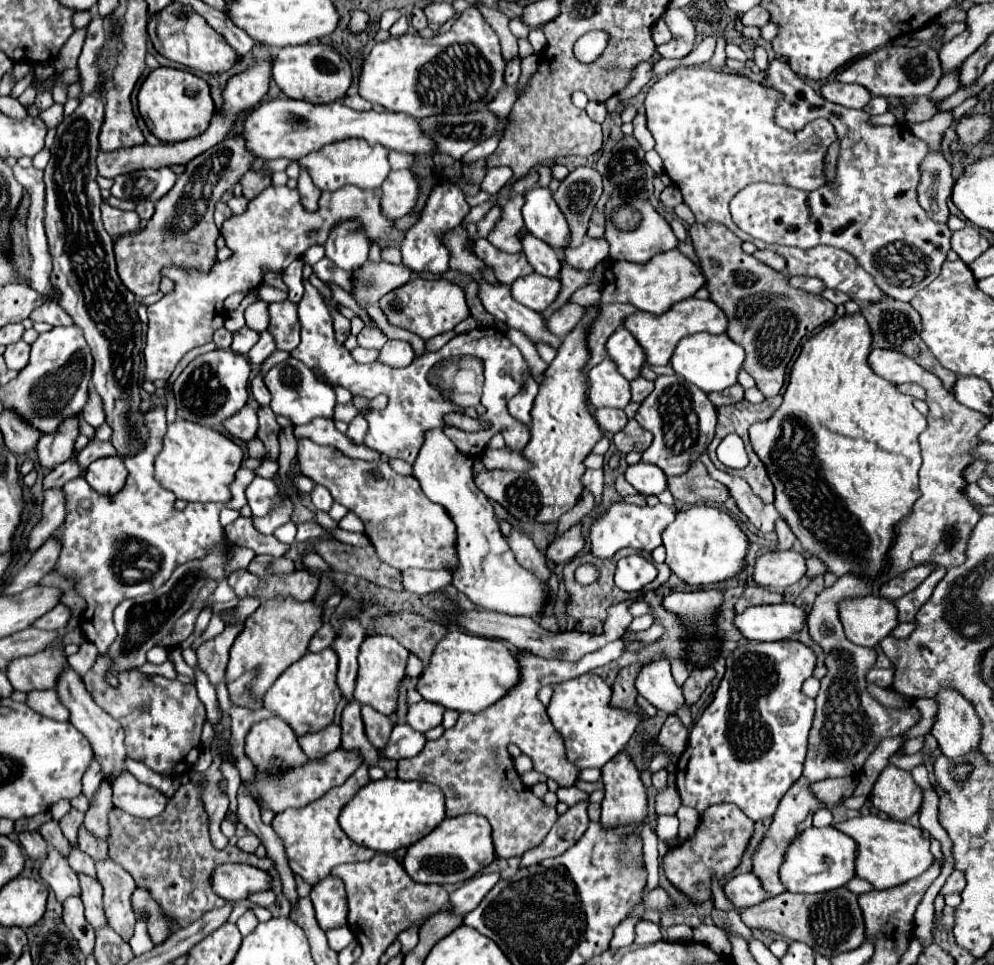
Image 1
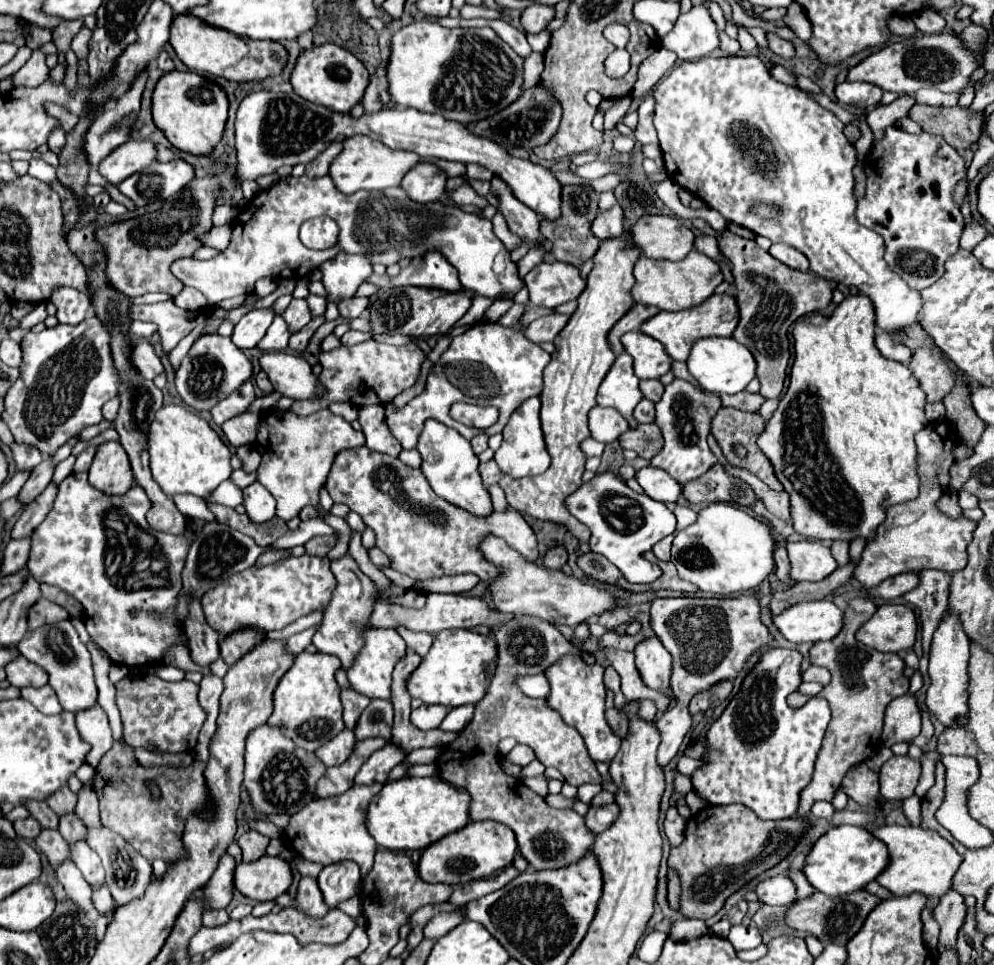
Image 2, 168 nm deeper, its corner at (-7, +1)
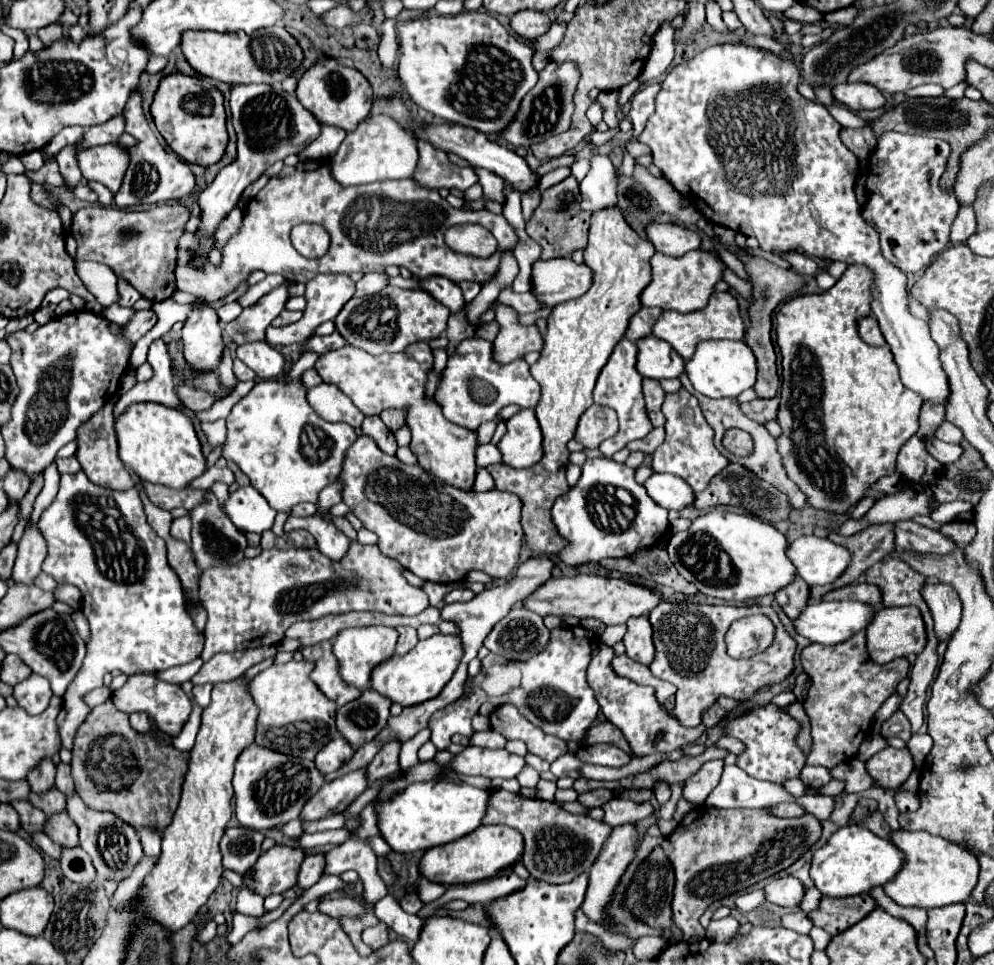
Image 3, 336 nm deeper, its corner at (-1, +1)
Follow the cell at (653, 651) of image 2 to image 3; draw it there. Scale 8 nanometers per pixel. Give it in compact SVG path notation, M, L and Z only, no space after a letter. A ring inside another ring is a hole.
M648 616L630 618L626 626L628 632L622 640L626 646L626 654L644 666L650 666L654 660L654 644L652 644L652 626L648 622Z

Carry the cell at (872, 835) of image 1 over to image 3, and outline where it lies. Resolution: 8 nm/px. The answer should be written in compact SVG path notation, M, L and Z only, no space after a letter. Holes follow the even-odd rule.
M894 830L890 832L890 842L900 848L906 856L904 868L890 880L884 890L900 906L918 906L918 908L936 908L956 902L966 902L972 888L978 882L978 860L960 846L934 836L930 832L910 832Z

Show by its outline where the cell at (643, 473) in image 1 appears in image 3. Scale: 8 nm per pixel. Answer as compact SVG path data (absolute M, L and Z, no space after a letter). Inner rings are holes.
M652 474L644 482L644 488L648 490L650 498L654 498L656 504L666 510L682 510L694 502L692 488L672 474Z

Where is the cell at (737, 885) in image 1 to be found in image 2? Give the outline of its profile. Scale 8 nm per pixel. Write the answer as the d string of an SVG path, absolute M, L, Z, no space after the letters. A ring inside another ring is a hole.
M774 876L774 878L760 882L756 888L756 894L758 894L760 902L772 904L772 906L776 906L776 904L790 906L798 900L796 886L788 876Z

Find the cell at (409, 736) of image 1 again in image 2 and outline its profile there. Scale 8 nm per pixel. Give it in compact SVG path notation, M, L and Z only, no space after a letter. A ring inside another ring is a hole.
M386 744L384 748L380 748L378 752L374 752L364 766L360 768L360 772L354 778L354 784L372 784L372 782L380 782L386 784L386 778L390 774L390 770L400 764L404 760L402 752L398 752L394 748L394 744Z

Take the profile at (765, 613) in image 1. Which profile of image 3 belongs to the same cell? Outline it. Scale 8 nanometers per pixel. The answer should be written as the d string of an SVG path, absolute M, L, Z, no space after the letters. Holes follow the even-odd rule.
M812 602L796 620L796 632L810 642L840 644L854 632L866 628L874 608L862 602Z

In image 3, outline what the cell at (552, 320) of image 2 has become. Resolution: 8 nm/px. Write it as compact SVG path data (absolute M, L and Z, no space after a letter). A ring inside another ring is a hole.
M496 302L496 320L500 324L500 334L494 340L494 358L502 364L508 364L528 352L542 350L544 338L536 324L524 326L518 322L514 308Z

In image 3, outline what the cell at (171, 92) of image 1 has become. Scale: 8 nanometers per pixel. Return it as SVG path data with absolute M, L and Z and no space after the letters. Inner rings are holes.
M182 72L168 74L160 80L154 102L150 106L150 114L166 144L186 162L210 166L222 158L228 144L228 132L224 96L216 86L208 84L202 78L186 76Z

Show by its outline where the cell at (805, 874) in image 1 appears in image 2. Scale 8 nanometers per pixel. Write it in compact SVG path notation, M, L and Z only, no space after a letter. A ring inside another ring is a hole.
M838 826L830 828L810 850L806 858L804 874L808 882L826 896L842 896L862 890L868 882L876 880L878 874L890 864L886 844L882 844L872 832L860 826Z

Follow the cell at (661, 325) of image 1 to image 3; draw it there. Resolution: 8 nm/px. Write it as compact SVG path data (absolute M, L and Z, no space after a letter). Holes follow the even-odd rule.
M714 292L708 306L690 314L682 314L676 310L666 310L662 312L660 320L652 326L652 334L664 342L668 342L684 360L688 360L694 354L694 348L702 340L718 340L718 338L728 338L728 340L742 340L744 336L744 320L740 316L740 308L736 298L730 292Z

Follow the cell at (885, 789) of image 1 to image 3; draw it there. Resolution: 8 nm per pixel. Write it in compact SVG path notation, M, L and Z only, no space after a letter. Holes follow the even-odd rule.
M888 746L888 748L884 748L884 750L880 750L878 754L874 754L868 762L866 762L866 770L868 770L868 774L872 776L872 780L874 780L874 786L882 786L884 790L898 790L900 788L900 784L914 772L914 760L912 760L912 754L908 752L908 748L892 748L892 746Z

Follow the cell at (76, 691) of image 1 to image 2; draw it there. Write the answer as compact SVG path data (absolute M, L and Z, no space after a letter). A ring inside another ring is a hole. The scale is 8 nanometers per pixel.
M60 620L56 624L44 624L42 628L36 628L30 632L28 638L24 638L18 644L18 652L44 668L48 674L48 684L54 688L60 706L70 712L78 712L82 708L90 708L96 704L98 690L94 684L94 672L92 672L92 662L90 662L90 652L86 646L80 642L78 632L74 630L70 620Z

